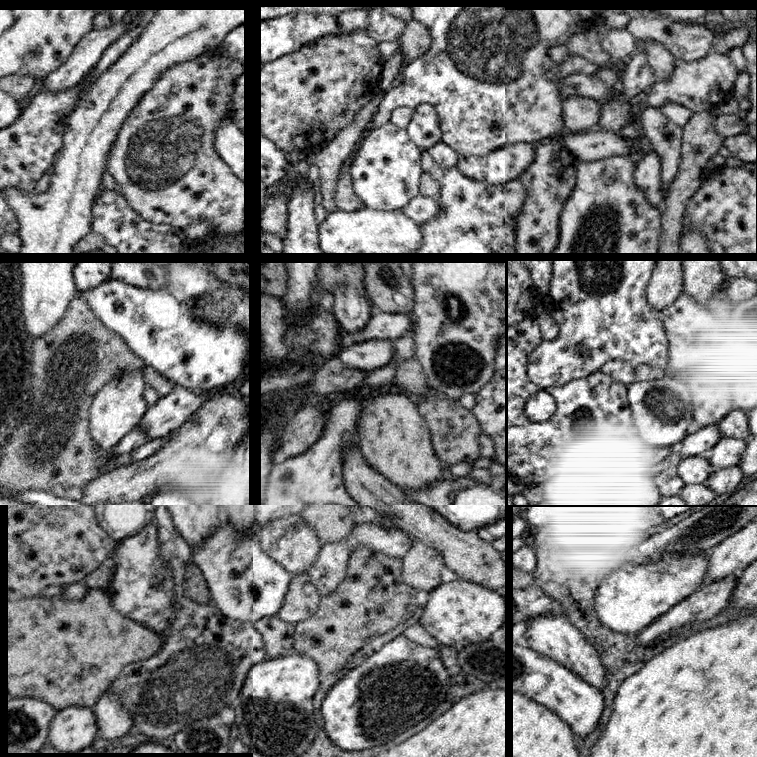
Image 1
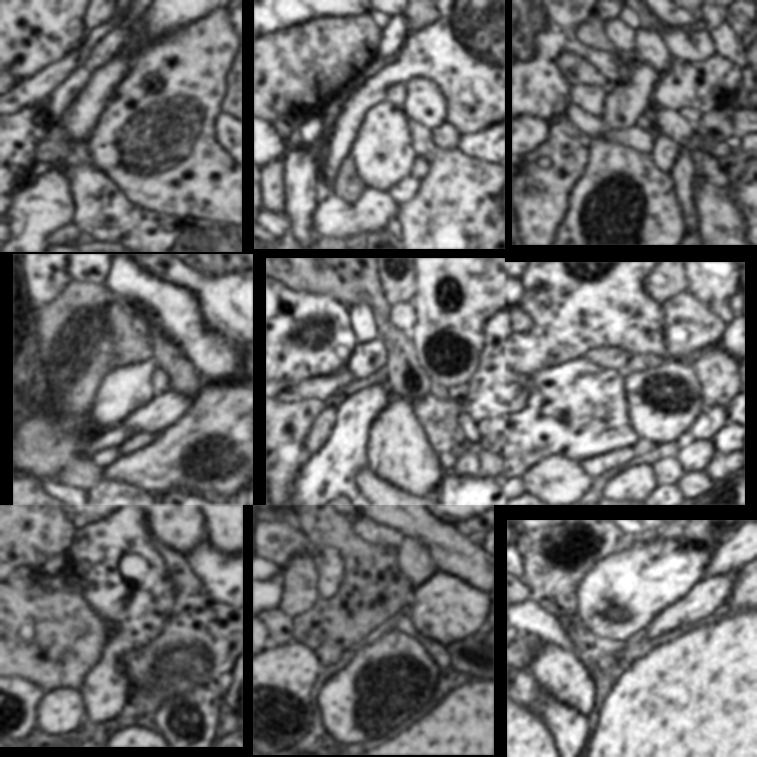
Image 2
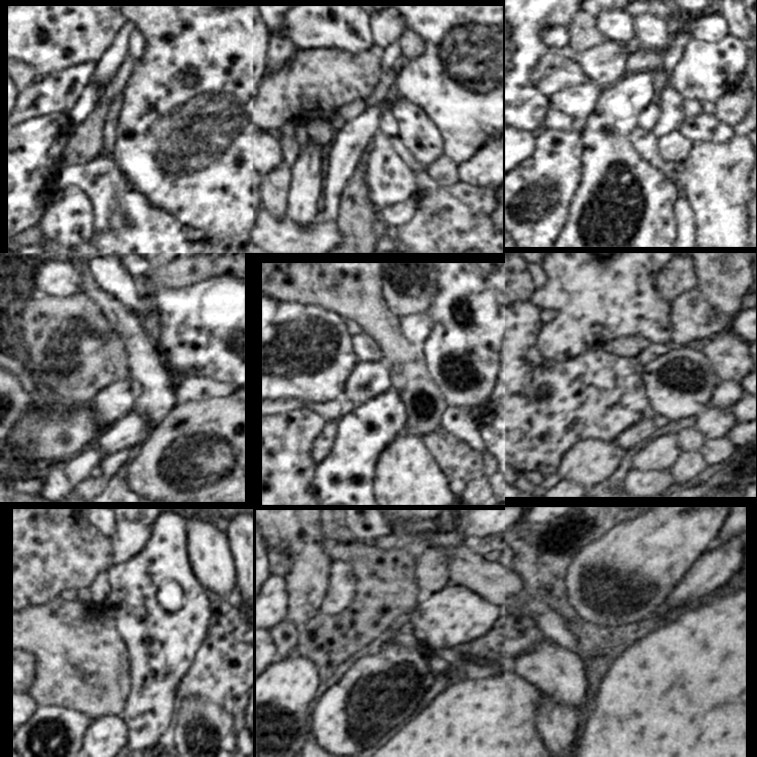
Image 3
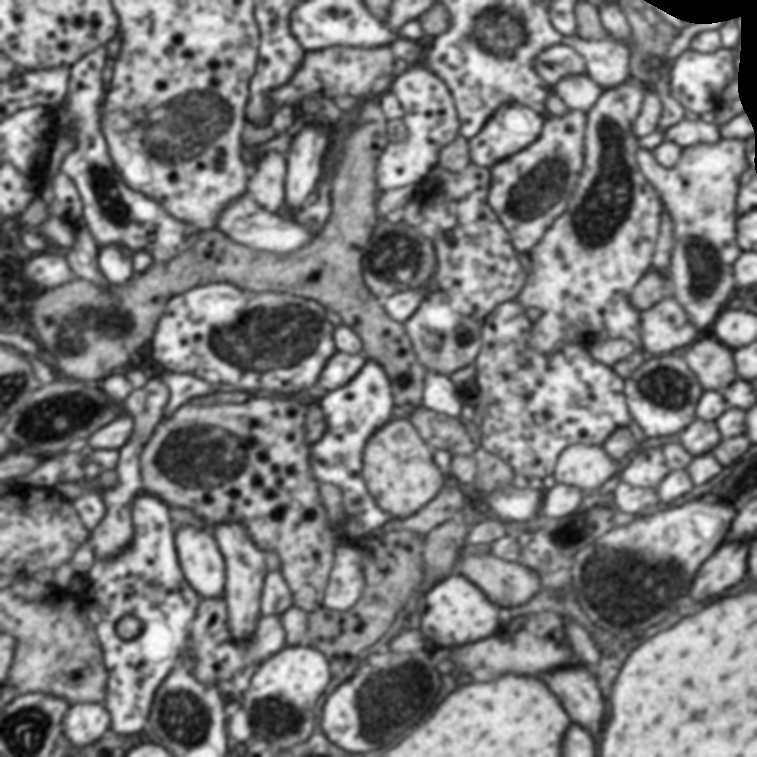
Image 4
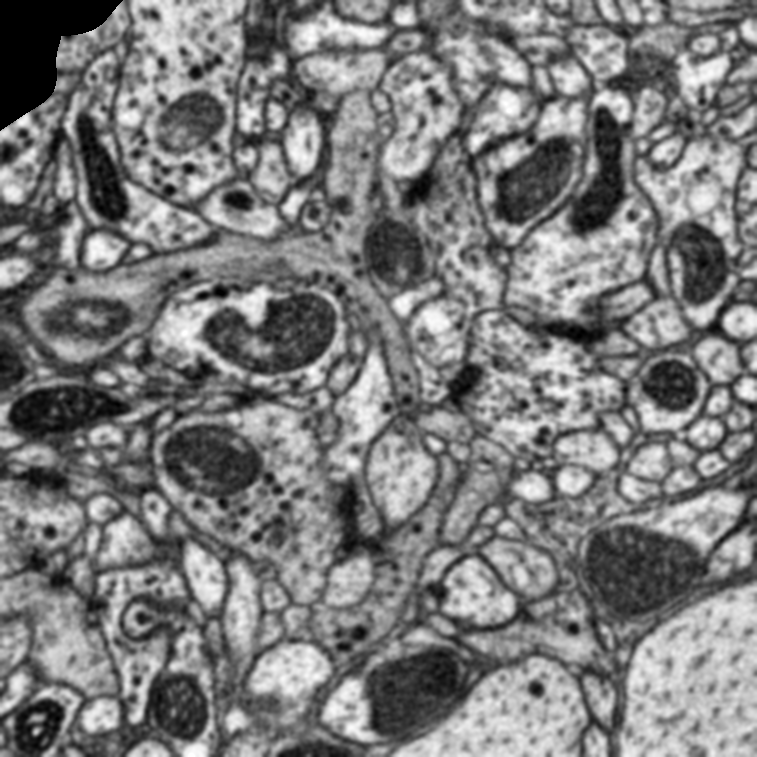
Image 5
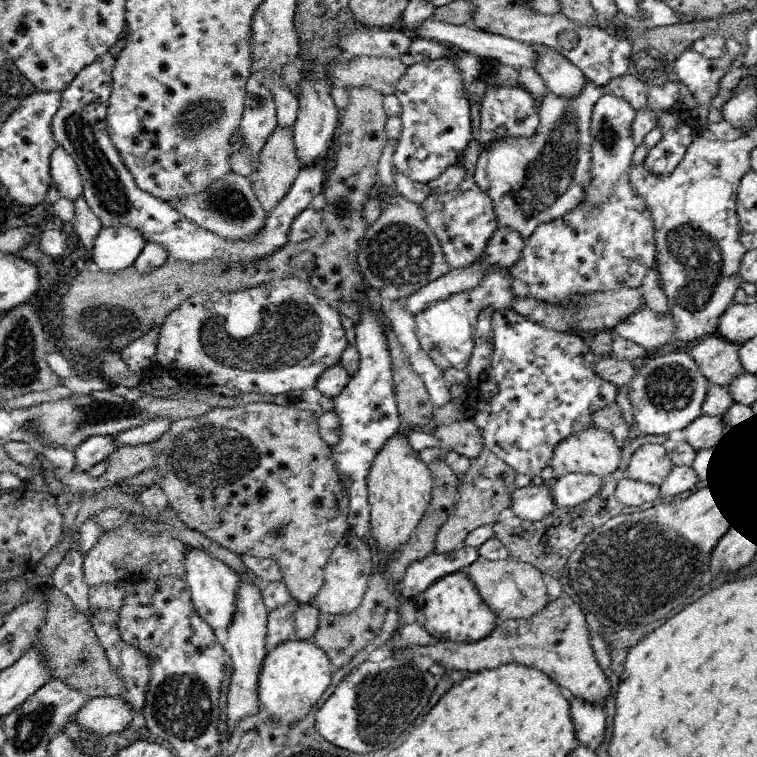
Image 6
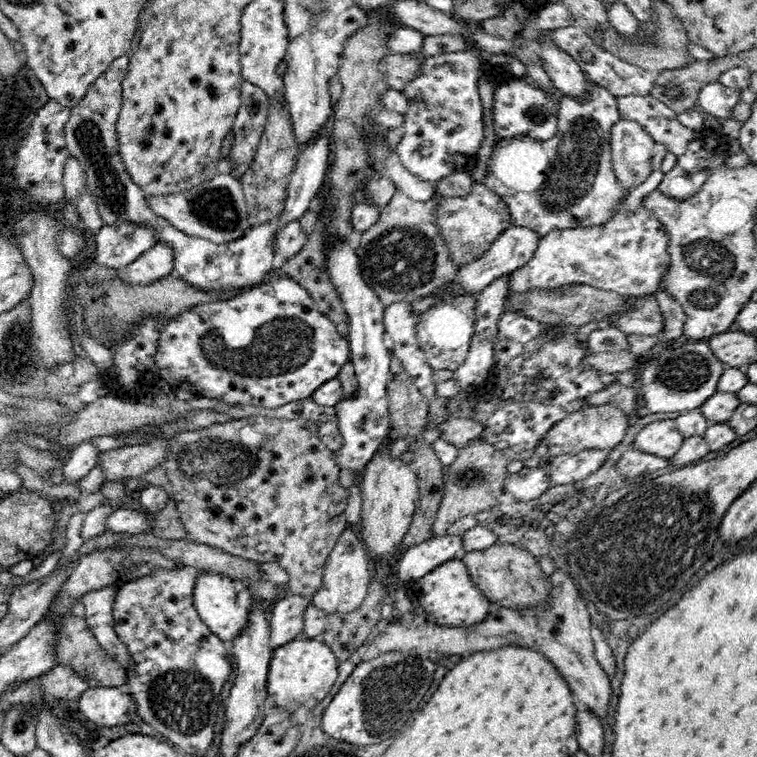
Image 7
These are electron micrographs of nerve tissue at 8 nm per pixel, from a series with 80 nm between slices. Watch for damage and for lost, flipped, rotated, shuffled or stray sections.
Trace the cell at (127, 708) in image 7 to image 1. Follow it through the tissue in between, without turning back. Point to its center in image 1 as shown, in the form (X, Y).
(76, 729)

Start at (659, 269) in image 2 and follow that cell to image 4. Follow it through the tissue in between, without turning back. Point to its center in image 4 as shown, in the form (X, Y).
(648, 291)

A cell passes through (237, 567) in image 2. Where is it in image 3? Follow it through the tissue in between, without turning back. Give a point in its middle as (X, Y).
(271, 607)

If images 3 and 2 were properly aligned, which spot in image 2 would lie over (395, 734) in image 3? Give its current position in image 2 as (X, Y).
(404, 728)

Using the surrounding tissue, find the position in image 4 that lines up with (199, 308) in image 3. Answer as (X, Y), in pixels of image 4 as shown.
(198, 310)

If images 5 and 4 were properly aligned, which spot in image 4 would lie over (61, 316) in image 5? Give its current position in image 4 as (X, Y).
(78, 320)

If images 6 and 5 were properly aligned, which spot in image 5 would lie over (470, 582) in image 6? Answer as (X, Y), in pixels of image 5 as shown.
(486, 564)

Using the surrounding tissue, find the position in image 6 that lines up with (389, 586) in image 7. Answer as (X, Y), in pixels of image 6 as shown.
(390, 593)

